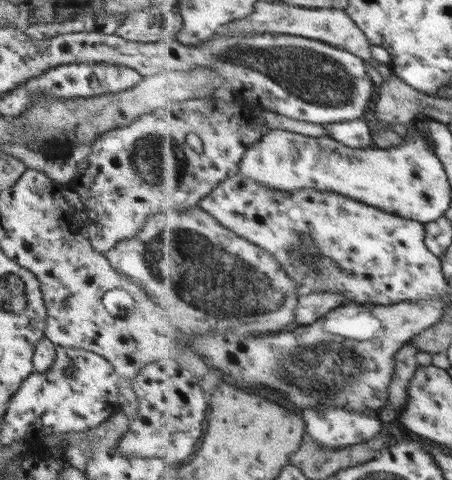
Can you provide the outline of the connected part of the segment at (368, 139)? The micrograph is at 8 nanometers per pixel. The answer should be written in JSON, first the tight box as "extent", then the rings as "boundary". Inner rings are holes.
{"extent":[326,120,376,148],"boundary":[[[352,120],[340,124],[326,124],[332,137],[352,148],[376,148],[370,120]]]}

